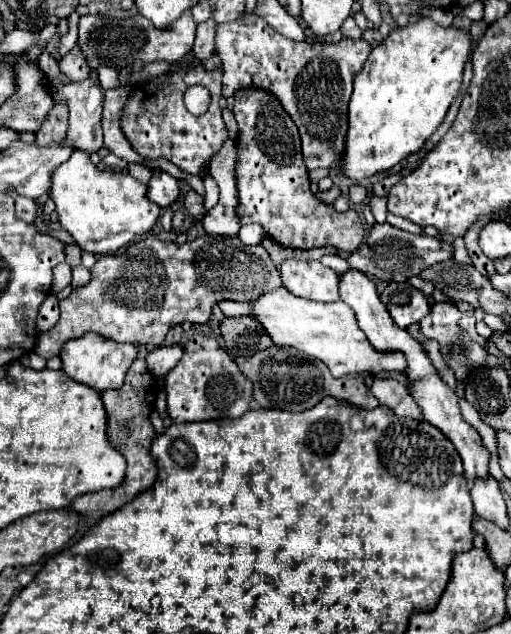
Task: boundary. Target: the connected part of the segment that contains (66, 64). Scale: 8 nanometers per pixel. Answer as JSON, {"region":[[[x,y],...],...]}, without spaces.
{"region":[[[76,46],[72,48],[70,56],[64,56],[60,62],[60,72],[70,80],[70,82],[78,82],[78,80],[84,80],[88,76],[88,62],[84,58],[84,52]]]}

